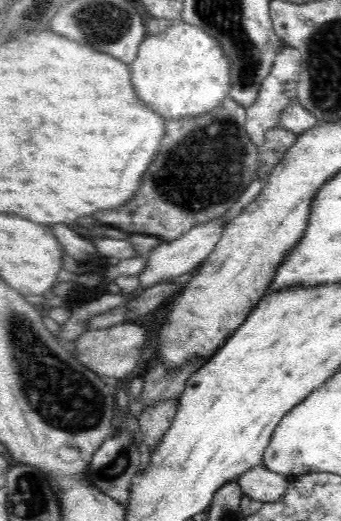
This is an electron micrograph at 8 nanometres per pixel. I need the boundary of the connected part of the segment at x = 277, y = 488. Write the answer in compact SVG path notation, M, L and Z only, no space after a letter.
M262 465L253 467L237 478L244 495L263 503L280 500L291 479L283 474L272 473Z

